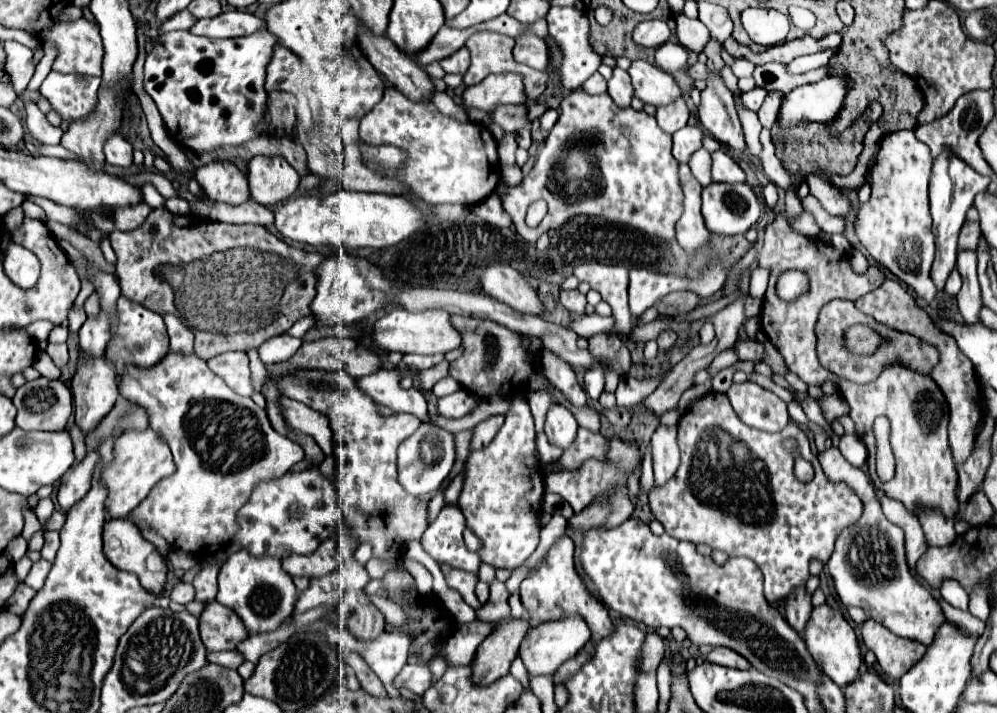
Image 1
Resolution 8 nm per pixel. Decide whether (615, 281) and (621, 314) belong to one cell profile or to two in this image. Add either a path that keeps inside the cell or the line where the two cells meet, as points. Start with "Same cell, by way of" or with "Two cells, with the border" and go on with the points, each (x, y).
Same cell, by way of (615, 297)

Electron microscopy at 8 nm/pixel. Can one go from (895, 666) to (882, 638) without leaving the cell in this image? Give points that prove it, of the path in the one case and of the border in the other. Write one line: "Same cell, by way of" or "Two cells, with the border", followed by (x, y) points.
Same cell, by way of (898, 662)

